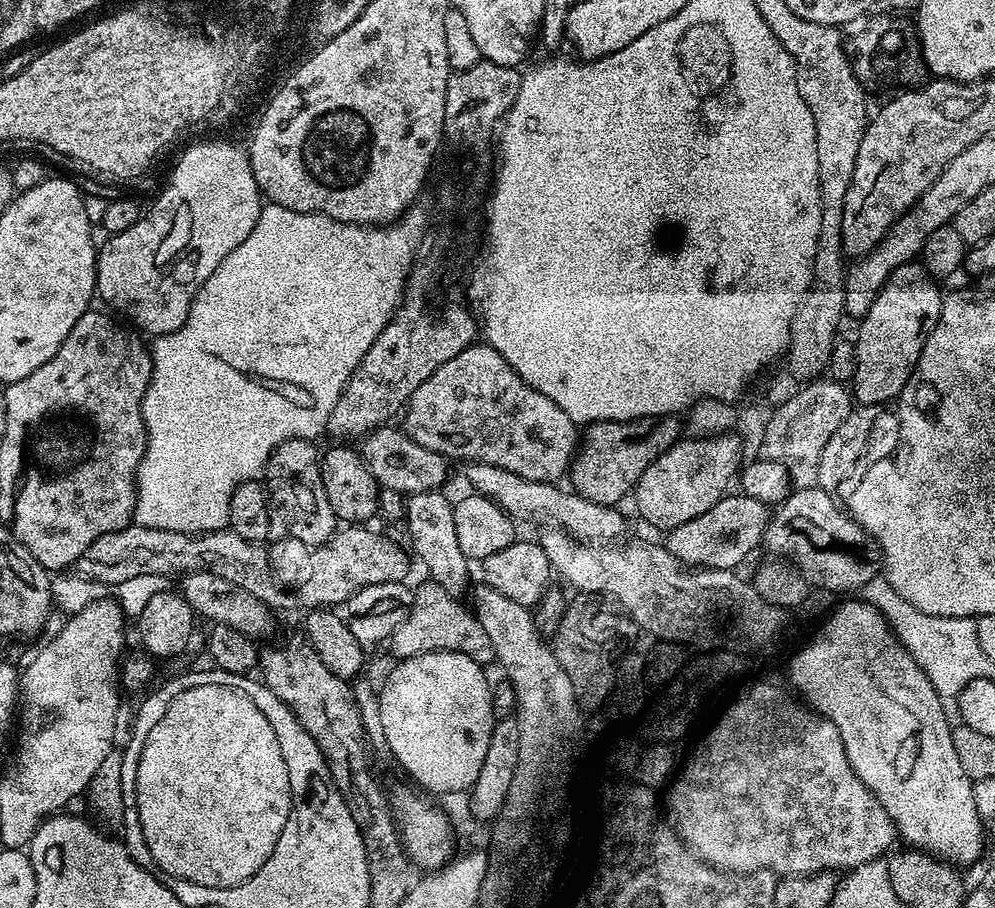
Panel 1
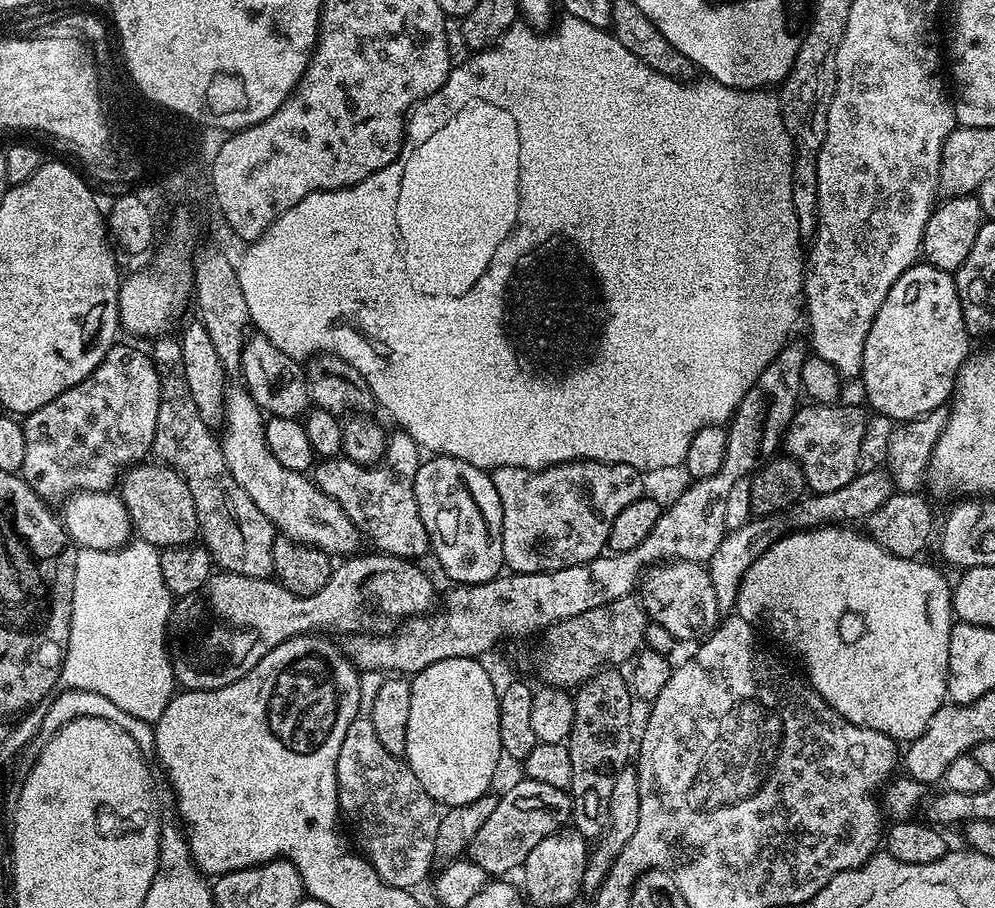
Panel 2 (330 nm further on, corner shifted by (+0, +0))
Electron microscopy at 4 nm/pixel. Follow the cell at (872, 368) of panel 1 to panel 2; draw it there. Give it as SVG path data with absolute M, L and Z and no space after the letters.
M927 262L913 264L901 274L898 282L894 282L894 286L890 286L890 294L886 294L886 302L882 302L867 335L859 375L859 379L864 380L867 407L894 422L916 420L919 416L927 416L935 408L945 407L956 390L960 367L970 355L968 343L968 327L956 293L955 279Z

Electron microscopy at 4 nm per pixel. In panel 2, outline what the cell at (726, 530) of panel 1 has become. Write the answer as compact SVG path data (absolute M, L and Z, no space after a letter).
M808 402L805 408L804 405L797 407L795 416L788 423L788 431L782 437L787 455L802 466L807 487L813 493L833 492L858 475L858 450L862 446L870 416L863 407L860 409L856 404L844 403Z

